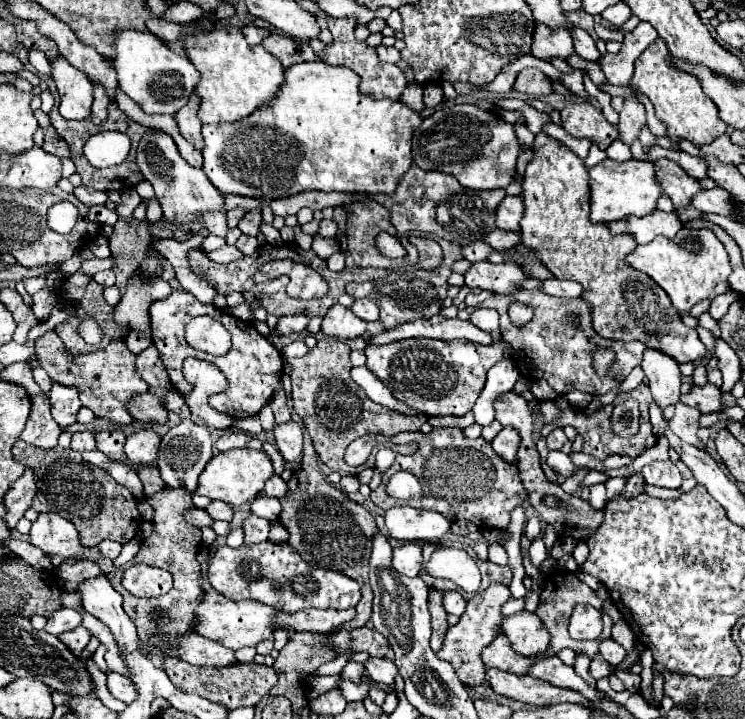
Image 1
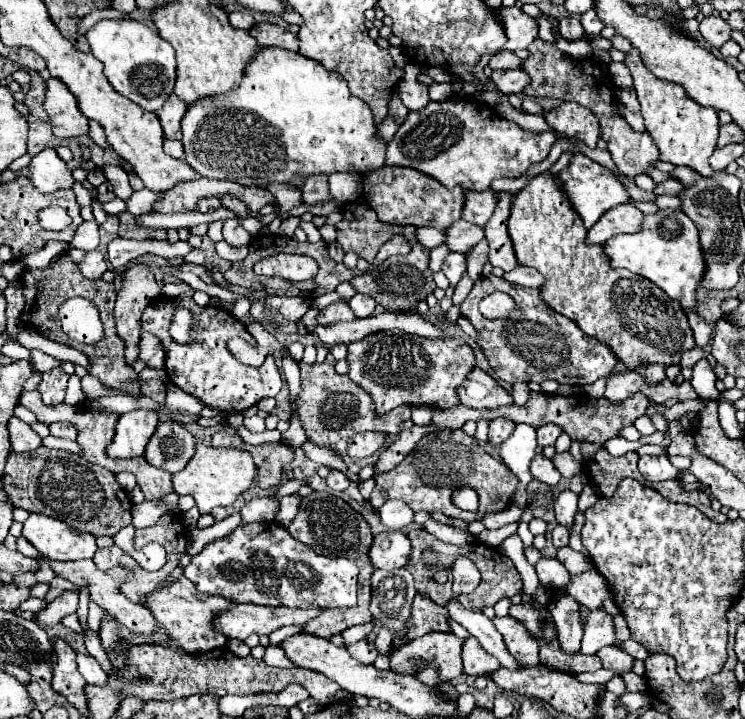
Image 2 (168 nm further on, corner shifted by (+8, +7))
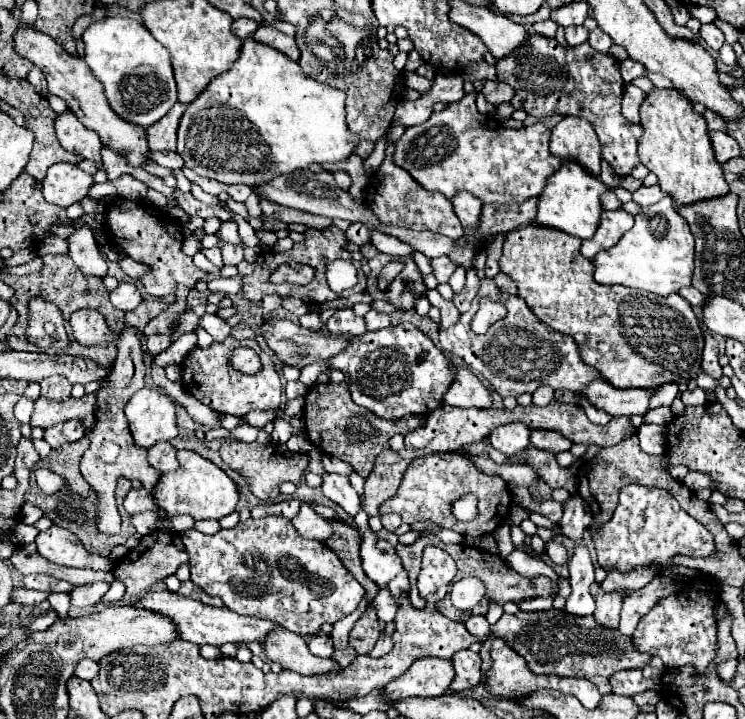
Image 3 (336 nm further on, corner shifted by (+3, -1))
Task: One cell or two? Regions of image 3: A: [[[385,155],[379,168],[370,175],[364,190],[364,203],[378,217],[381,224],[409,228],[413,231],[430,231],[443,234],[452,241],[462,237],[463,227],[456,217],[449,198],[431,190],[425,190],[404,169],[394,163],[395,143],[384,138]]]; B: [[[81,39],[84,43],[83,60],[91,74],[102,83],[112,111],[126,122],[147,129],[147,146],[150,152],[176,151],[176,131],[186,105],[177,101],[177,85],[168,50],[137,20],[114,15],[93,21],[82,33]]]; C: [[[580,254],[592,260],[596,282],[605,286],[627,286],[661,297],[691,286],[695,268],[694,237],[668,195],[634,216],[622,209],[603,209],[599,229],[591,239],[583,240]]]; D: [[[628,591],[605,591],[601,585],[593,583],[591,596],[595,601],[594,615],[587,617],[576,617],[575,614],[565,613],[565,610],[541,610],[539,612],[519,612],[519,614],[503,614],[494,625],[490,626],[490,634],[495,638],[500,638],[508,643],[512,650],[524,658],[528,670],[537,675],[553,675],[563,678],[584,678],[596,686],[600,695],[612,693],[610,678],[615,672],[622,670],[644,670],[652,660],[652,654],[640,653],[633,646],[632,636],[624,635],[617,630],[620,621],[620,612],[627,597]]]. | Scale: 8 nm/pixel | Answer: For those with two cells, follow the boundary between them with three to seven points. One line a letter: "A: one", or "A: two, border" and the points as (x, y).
A: one
B: two, border (177, 101), (158, 121), (155, 121), (147, 129)
C: two, border (634, 216), (631, 227), (613, 245), (599, 251), (591, 259)
D: two, border (594, 615), (604, 625), (616, 629)

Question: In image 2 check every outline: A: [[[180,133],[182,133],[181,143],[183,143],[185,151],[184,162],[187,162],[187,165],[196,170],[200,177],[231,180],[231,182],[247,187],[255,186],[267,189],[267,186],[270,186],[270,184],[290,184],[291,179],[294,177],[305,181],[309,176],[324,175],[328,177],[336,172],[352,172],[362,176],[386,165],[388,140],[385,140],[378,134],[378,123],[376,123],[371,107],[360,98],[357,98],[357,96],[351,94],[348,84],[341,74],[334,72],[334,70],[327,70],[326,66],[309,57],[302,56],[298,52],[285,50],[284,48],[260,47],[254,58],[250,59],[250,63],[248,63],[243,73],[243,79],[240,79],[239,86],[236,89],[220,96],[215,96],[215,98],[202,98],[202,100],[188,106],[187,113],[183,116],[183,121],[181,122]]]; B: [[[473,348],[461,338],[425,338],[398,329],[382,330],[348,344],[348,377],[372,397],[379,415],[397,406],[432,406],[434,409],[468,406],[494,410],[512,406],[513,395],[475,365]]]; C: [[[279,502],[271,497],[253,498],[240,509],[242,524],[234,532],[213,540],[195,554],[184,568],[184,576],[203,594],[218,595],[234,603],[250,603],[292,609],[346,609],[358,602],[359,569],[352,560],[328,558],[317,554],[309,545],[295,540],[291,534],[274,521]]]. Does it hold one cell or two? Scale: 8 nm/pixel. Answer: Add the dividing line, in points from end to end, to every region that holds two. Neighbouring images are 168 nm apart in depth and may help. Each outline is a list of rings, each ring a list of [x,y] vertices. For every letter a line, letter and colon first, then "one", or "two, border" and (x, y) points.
A: one
B: two, border (475, 366), (457, 388), (459, 401), (462, 404)
C: two, border (273, 521), (257, 522), (242, 523)

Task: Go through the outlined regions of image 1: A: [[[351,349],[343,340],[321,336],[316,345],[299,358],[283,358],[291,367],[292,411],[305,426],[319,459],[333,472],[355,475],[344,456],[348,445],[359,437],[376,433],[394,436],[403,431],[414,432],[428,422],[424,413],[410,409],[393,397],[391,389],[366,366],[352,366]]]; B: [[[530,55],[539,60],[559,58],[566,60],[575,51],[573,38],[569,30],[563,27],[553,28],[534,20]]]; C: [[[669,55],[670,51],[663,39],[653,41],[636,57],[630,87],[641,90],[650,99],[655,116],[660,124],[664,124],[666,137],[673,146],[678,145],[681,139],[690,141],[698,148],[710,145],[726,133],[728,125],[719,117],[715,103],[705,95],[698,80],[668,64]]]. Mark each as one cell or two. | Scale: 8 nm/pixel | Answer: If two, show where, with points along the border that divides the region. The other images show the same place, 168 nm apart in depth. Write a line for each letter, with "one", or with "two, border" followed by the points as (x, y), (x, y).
A: two, border (352, 366), (349, 375), (374, 402), (403, 413), (415, 412)
B: one
C: one

